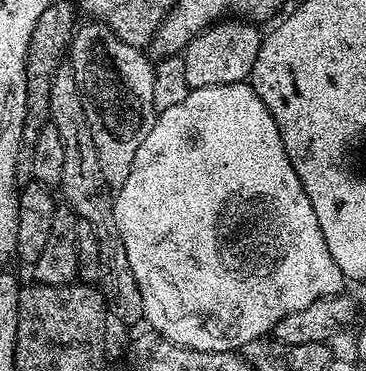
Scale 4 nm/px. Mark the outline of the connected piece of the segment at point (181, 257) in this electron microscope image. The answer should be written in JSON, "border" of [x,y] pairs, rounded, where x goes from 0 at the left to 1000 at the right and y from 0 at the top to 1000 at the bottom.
{"border":[[[678,221],[530,235],[511,261],[500,261],[500,272],[489,272],[489,283],[467,283],[467,294],[437,302],[421,318],[402,369],[391,369],[380,412],[369,412],[369,445],[358,445],[358,469],[317,518],[309,558],[314,601],[342,663],[344,704],[388,790],[393,868],[407,868],[426,900],[481,935],[546,946],[648,946],[675,930],[675,919],[727,911],[749,876],[784,854],[784,844],[806,844],[806,833],[839,833],[839,822],[934,782],[932,728],[926,714],[915,714],[915,693],[904,693],[904,671],[893,671],[861,563],[850,558],[850,542],[784,423],[757,329]]]}

